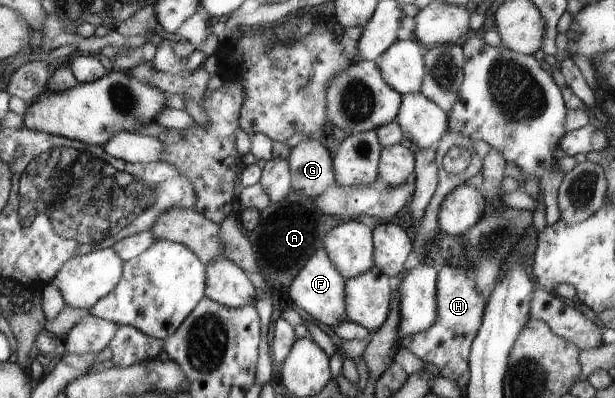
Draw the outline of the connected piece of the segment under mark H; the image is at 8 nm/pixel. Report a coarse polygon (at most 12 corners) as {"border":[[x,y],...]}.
{"border":[[437,269],[438,316],[399,346],[464,380],[487,300],[470,272]]}

